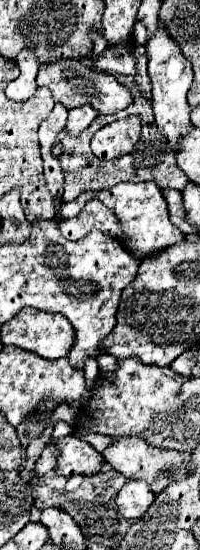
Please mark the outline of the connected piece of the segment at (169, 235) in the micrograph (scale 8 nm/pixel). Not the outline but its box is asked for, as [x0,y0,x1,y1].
[61,182,183,256]

